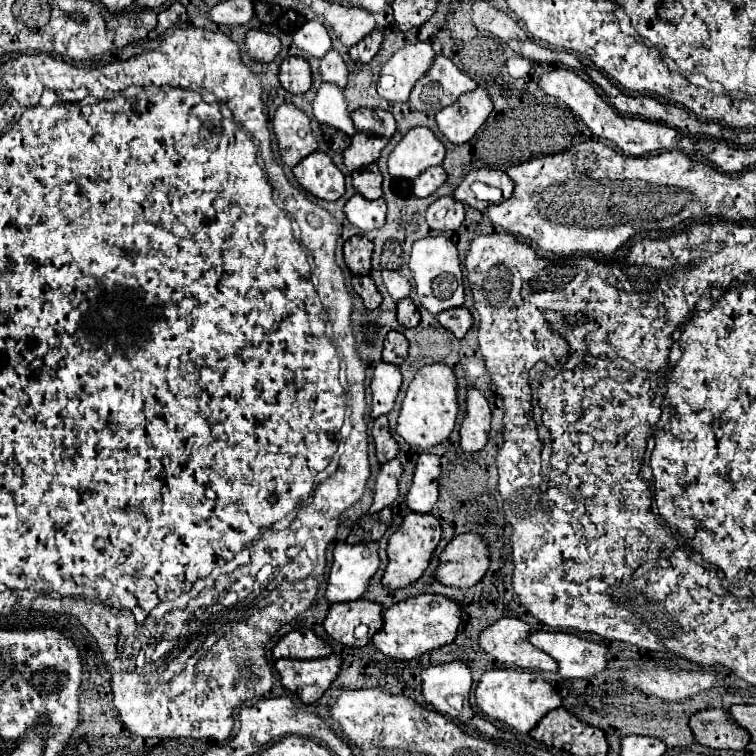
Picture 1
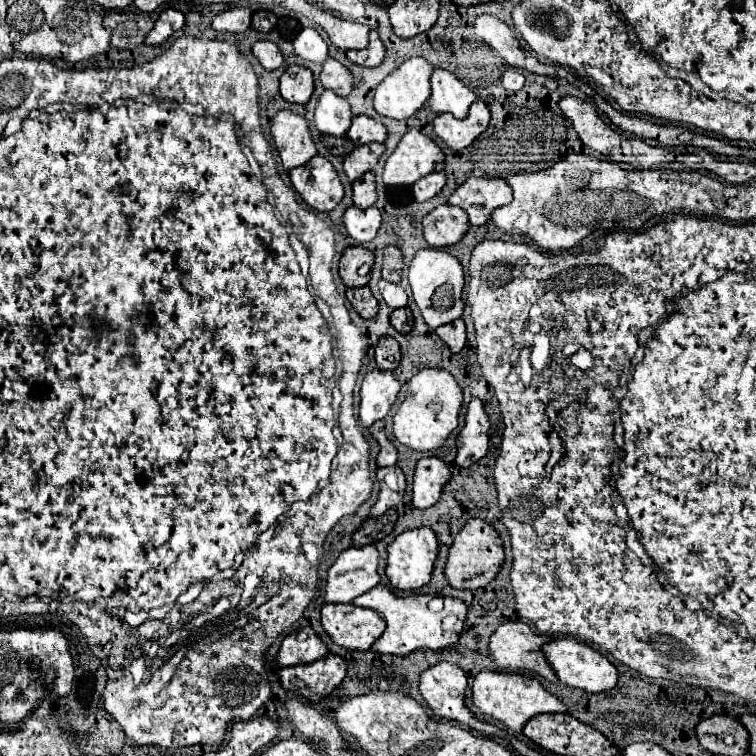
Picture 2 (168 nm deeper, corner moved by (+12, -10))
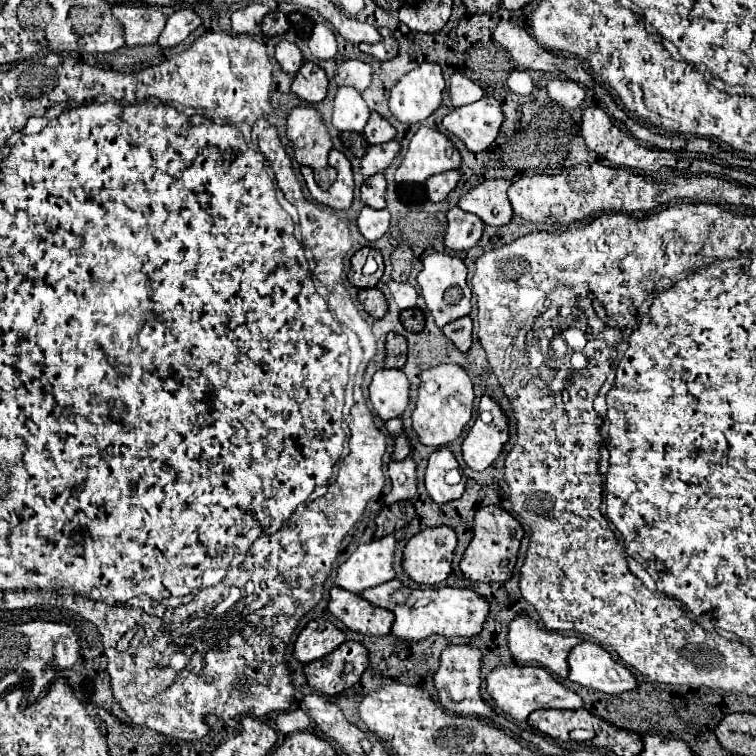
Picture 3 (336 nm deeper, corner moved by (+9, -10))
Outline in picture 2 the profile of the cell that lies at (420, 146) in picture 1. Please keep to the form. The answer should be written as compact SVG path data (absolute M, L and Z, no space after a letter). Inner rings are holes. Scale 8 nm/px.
M408 130L384 166L384 184L412 186L426 174L444 170L442 148L420 130Z

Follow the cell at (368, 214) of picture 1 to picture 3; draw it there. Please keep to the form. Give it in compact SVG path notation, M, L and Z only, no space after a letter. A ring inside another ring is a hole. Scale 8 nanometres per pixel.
M363 206L357 218L359 232L369 240L375 242L379 240L387 230L389 230L389 210L375 210L369 206Z

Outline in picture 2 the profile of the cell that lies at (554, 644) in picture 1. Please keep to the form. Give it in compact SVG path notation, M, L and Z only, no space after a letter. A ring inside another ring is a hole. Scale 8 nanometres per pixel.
M558 638L558 640L552 640L550 644L546 644L542 648L546 660L552 664L554 672L558 674L560 682L562 684L568 684L568 686L574 686L574 688L582 688L586 692L604 692L604 690L612 690L618 682L618 670L616 666L606 658L602 656L600 652L596 652L592 646L588 644L582 644L574 638Z

